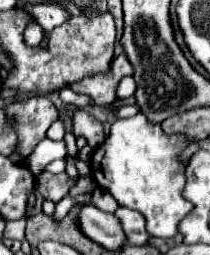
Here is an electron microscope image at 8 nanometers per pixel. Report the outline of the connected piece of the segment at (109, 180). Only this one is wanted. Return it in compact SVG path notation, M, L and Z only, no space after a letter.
M135 115L131 119L119 119L111 125L111 133L107 135L107 139L93 151L91 155L91 171L93 177L97 181L97 185L105 191L109 191L115 201L123 207L135 209L139 211L145 221L147 221L147 229L151 237L161 237L161 239L169 239L177 235L177 225L179 221L191 211L191 203L185 201L181 197L183 185L185 185L185 165L181 165L177 161L177 155L189 145L189 141L185 141L183 135L165 135L161 131L161 125L151 125L147 123L145 115Z

